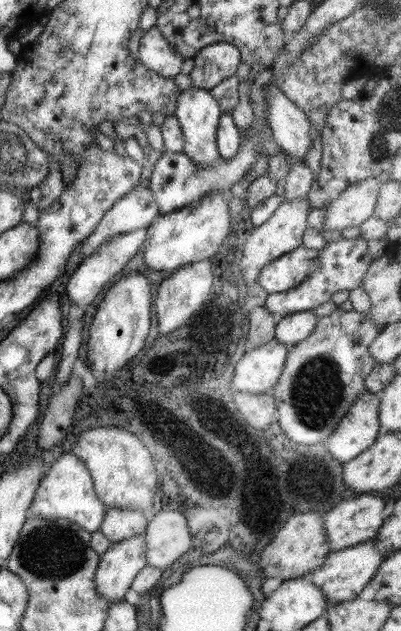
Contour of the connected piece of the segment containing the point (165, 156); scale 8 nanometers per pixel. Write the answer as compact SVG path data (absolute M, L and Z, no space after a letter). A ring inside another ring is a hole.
M244 134L239 150L233 158L229 160L220 158L215 164L208 166L207 169L199 170L182 152L164 151L152 166L152 174L148 181L151 197L157 203L158 214L175 212L179 208L185 208L191 202L201 200L207 194L213 194L213 192L228 192L233 184L238 182L251 169L260 151L257 150L259 144L256 138L247 139L247 135Z

